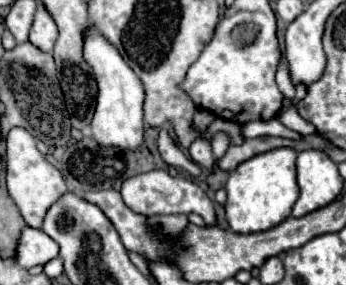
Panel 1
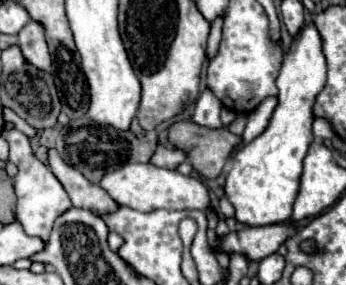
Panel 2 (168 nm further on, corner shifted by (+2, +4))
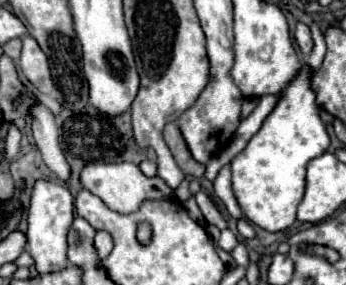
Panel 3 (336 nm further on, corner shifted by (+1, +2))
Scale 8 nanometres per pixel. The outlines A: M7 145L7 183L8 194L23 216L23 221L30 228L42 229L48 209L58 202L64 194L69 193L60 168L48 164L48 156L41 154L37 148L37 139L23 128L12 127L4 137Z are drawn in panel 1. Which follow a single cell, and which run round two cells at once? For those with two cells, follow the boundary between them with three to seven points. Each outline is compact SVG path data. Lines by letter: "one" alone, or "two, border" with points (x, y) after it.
A: one

